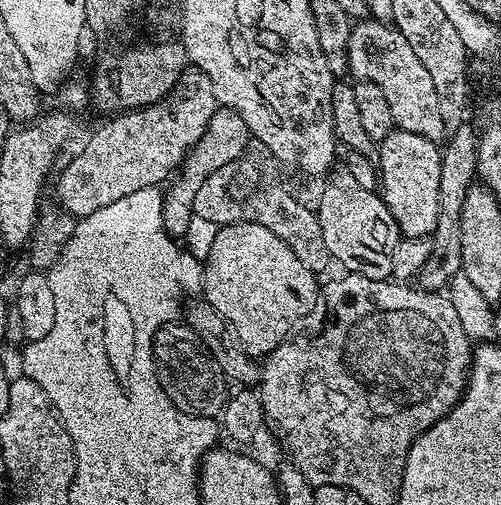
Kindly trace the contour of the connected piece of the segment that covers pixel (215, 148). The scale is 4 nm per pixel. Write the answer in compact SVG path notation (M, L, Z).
M217 109L209 121L202 137L192 145L187 152L187 158L181 164L181 173L174 176L170 184L171 192L168 190L163 197L163 227L167 234L172 237L182 237L189 226L189 219L193 214L193 197L197 197L197 189L201 189L201 184L209 173L221 169L221 165L229 165L237 157L241 157L244 151L248 150L249 132L245 121L236 111Z

